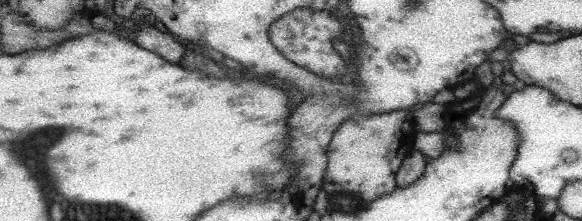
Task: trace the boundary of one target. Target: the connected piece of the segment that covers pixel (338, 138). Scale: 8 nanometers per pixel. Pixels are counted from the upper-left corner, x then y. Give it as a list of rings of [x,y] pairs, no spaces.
[[[402,110],[392,112],[378,112],[372,114],[352,114],[348,116],[334,132],[331,142],[327,146],[326,168],[324,170],[323,182],[326,182],[330,194],[347,193],[349,196],[358,196],[360,201],[376,200],[376,196],[388,194],[394,190],[394,178],[396,172],[405,160],[408,152],[412,149],[412,138],[414,135],[413,122],[406,118]]]

